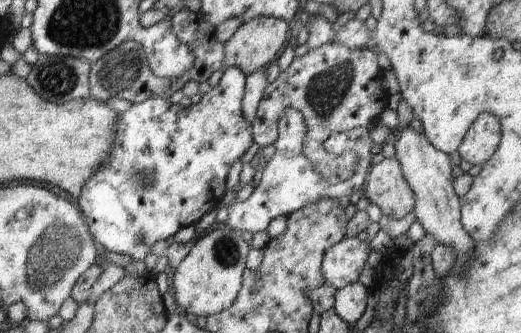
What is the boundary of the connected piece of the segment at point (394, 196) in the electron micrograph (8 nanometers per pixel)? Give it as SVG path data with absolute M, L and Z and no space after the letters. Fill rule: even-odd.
M396 158L372 164L363 190L363 195L370 204L379 206L383 216L401 220L413 212L415 194Z

